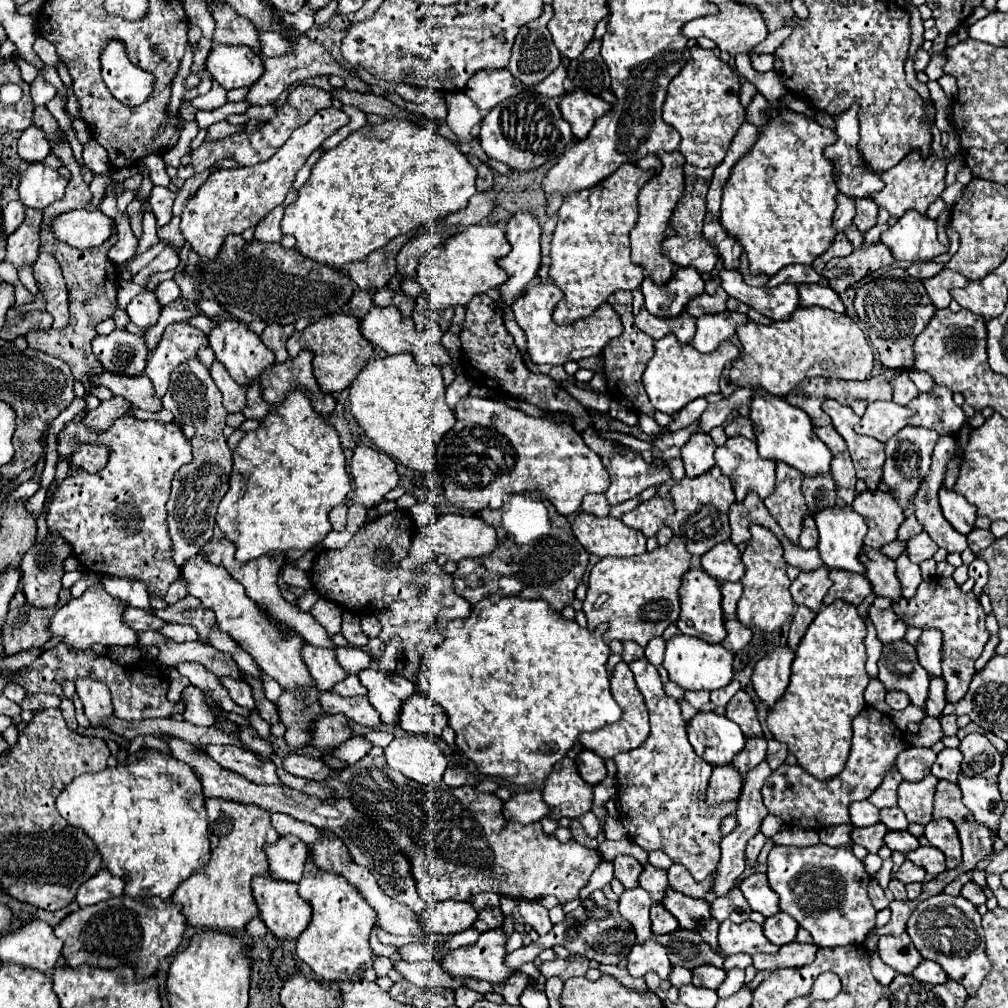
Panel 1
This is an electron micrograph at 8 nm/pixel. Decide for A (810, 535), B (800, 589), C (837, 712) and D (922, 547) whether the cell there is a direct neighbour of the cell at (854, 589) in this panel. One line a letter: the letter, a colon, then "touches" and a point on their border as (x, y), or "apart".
A: apart
B: touches (830, 579)
C: touches (846, 602)
D: apart

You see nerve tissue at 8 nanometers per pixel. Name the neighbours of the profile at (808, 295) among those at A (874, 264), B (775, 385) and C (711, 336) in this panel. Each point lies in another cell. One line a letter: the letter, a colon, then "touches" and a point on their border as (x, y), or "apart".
A: touches (831, 289)
B: touches (823, 308)
C: apart

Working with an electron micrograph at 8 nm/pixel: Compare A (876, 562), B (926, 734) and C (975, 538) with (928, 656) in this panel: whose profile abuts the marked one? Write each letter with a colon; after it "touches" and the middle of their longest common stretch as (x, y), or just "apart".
A: apart
B: apart
C: apart

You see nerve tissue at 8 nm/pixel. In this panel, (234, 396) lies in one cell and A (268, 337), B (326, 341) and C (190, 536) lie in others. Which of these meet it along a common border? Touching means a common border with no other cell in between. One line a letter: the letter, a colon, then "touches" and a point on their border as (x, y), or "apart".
A: apart
B: apart
C: touches (219, 390)

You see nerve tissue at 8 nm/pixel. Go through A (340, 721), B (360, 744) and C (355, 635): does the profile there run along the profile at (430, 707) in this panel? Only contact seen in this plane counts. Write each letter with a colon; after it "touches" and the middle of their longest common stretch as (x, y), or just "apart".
A: apart
B: apart
C: apart

